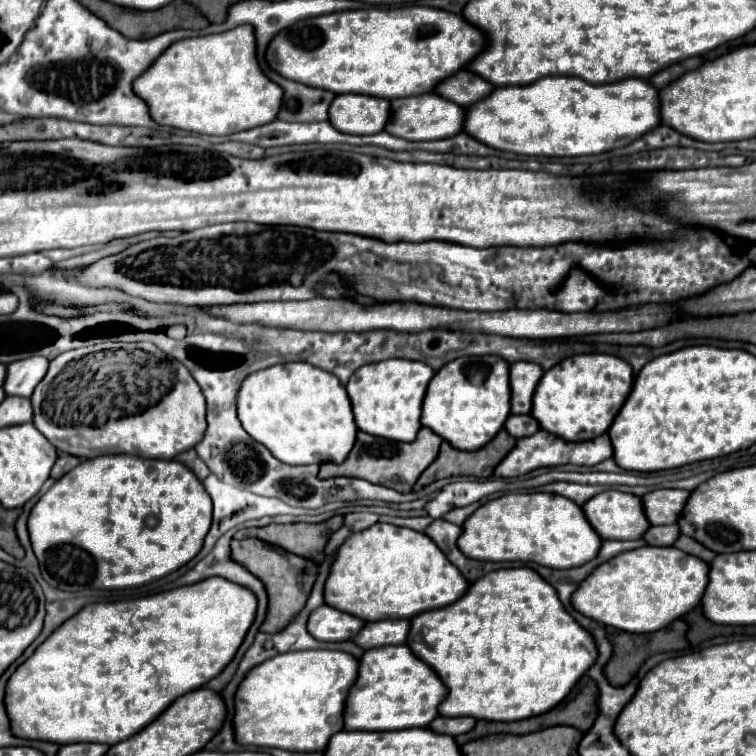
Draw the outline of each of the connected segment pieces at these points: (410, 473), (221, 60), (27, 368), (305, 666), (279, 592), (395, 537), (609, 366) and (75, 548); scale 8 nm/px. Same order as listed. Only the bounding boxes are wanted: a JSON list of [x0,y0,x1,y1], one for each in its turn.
[[320,428,442,492],[134,24,282,136],[4,358,48,396],[234,650,358,752],[230,538,318,632],[324,524,468,622],[532,354,632,440],[28,454,212,592]]

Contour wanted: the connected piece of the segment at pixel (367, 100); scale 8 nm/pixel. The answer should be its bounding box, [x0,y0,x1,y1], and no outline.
[330,94,390,134]

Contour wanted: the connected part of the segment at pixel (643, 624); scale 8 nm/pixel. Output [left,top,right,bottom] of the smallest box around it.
[570,546,708,634]

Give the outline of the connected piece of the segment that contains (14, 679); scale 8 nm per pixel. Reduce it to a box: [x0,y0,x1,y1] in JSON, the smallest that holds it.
[4,578,256,744]

